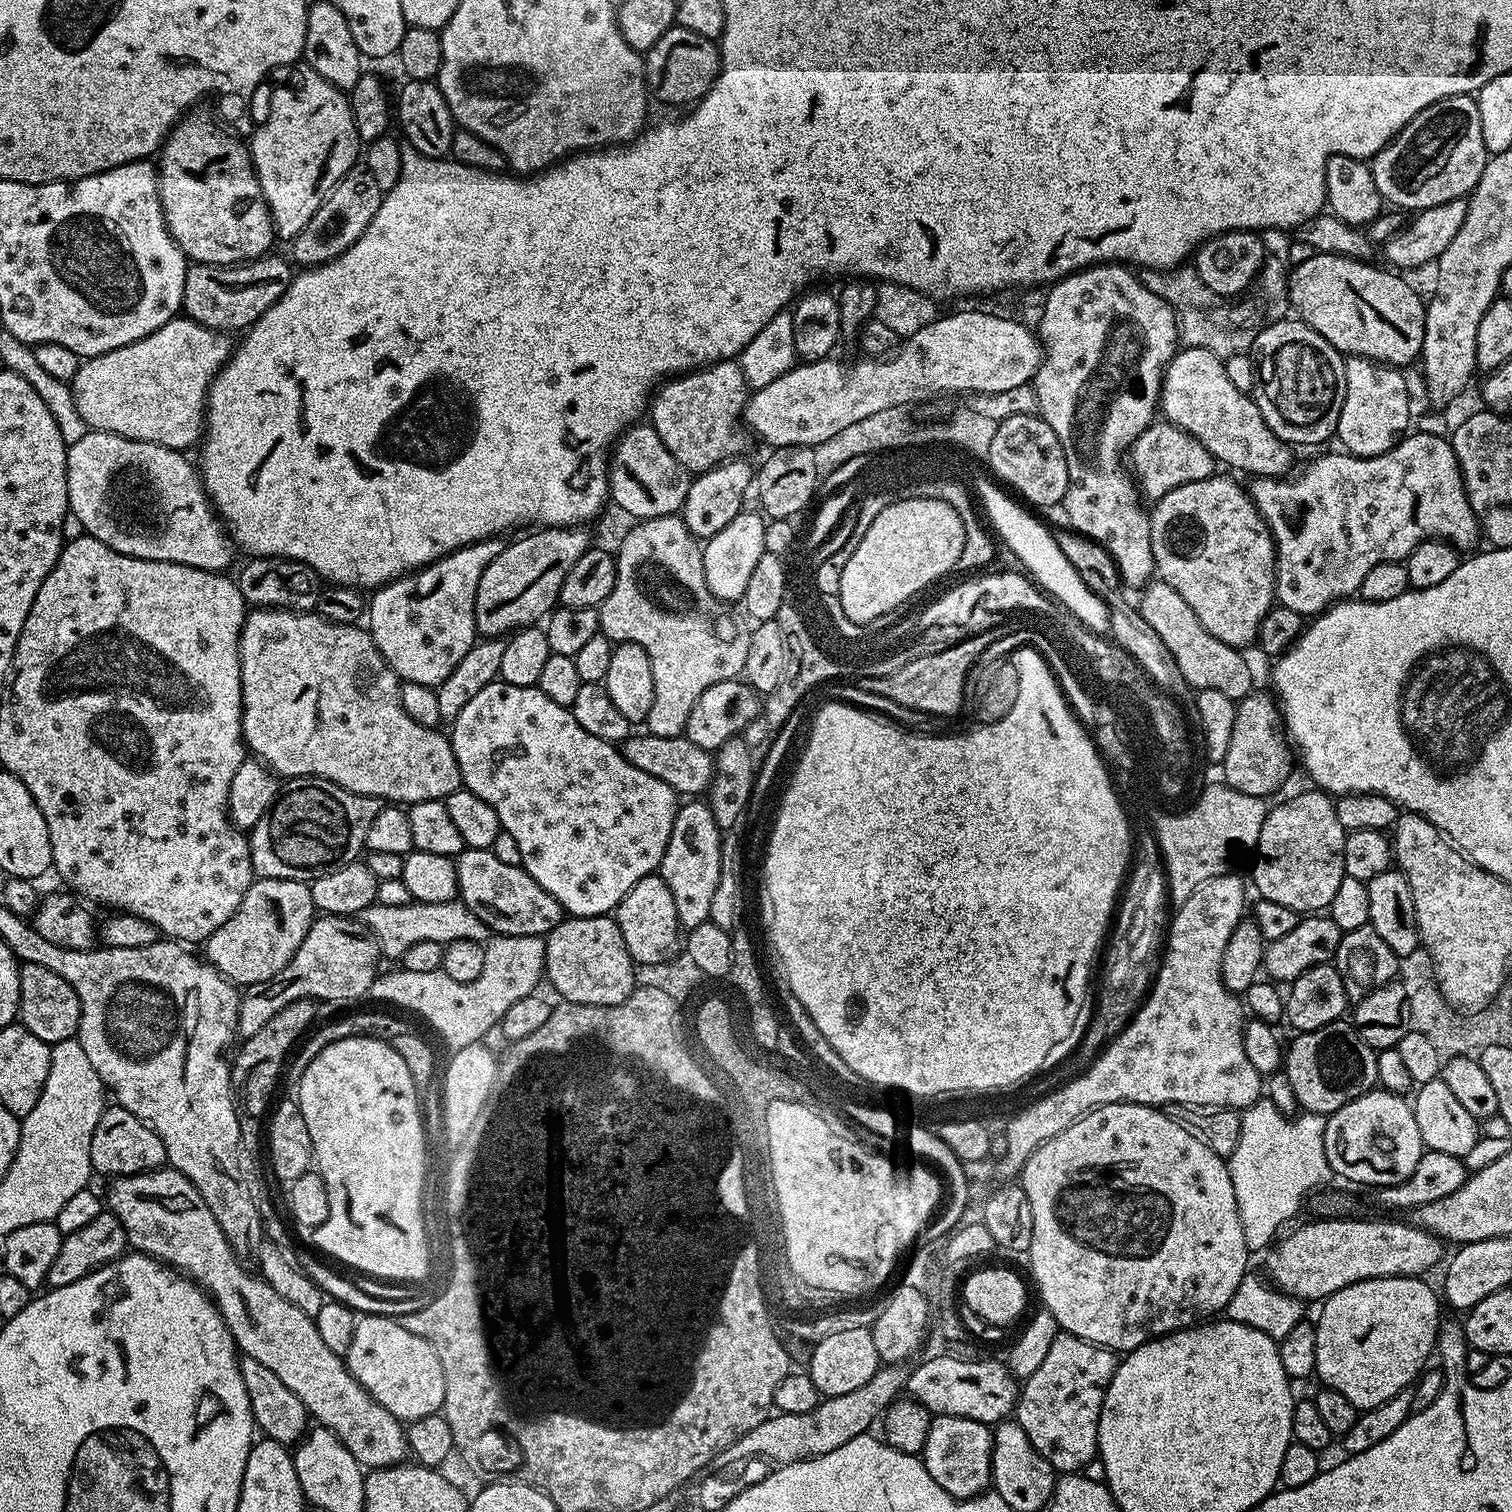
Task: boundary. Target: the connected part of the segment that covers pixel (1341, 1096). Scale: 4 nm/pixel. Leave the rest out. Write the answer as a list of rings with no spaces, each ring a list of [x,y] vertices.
[[[1341,1018],[1318,1030],[1293,1037],[1292,1045],[1286,1048],[1282,1071],[1289,1076],[1299,1107],[1304,1112],[1334,1113],[1346,1106],[1346,1102],[1354,1102],[1354,1098],[1377,1087],[1377,1049],[1370,1047],[1347,1019]]]

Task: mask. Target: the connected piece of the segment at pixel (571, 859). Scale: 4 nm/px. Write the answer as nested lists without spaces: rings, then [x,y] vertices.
[[[503,682],[487,684],[482,690],[478,690],[478,694],[474,694],[474,698],[470,698],[470,702],[466,702],[466,706],[462,706],[462,714],[458,714],[458,718],[451,721],[450,728],[452,749],[458,762],[463,787],[478,794],[482,802],[490,802],[490,806],[494,806],[501,829],[514,837],[518,851],[522,853],[522,866],[528,871],[530,878],[534,878],[534,882],[538,882],[538,886],[542,886],[546,894],[553,896],[569,917],[609,915],[637,882],[653,875],[659,869],[666,842],[670,842],[670,830],[674,826],[678,807],[678,793],[666,786],[662,778],[654,778],[654,774],[646,774],[646,770],[638,770],[638,766],[626,762],[626,758],[613,741],[594,738],[590,730],[582,730],[571,708],[563,708],[558,702],[554,702],[554,698],[546,698],[539,686],[527,688]]]

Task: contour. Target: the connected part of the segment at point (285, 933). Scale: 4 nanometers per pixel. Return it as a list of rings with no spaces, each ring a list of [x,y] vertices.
[[[256,878],[246,890],[238,910],[208,936],[203,955],[207,963],[237,986],[266,982],[266,978],[274,978],[274,974],[294,958],[313,919],[312,890],[307,883]]]

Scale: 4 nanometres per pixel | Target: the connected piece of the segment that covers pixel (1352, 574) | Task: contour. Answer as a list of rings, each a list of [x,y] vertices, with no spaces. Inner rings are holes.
[[[1419,430],[1412,433],[1414,433],[1413,436],[1405,435],[1392,448],[1386,450],[1385,453],[1378,454],[1377,457],[1352,456],[1344,450],[1337,450],[1338,452],[1328,452],[1325,456],[1314,457],[1309,464],[1302,465],[1300,469],[1297,467],[1291,474],[1257,476],[1251,481],[1252,485],[1250,483],[1247,485],[1246,491],[1252,497],[1252,503],[1256,505],[1256,509],[1260,511],[1260,516],[1268,524],[1268,529],[1272,532],[1272,540],[1276,544],[1276,600],[1279,607],[1294,610],[1305,618],[1315,618],[1325,608],[1332,607],[1336,601],[1355,597],[1362,586],[1362,578],[1366,578],[1366,574],[1370,574],[1370,570],[1374,570],[1374,566],[1395,560],[1407,561],[1408,555],[1424,540],[1447,540],[1458,550],[1477,547],[1475,544],[1482,540],[1482,529],[1468,501],[1466,486],[1458,466],[1458,458],[1454,454],[1451,443],[1444,436],[1435,436]]]

